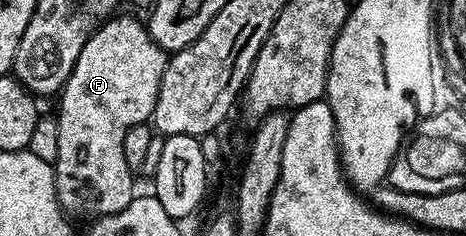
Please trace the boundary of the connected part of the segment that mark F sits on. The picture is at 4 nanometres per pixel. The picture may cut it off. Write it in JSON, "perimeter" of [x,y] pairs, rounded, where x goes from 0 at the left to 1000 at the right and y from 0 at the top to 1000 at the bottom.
{"perimeter":[[[240,68],[223,85],[189,157],[174,233],[152,305],[152,331],[135,356],[124,398],[127,568],[122,572],[122,674],[118,703],[118,805],[127,873],[137,903],[189,903],[189,924],[223,919],[268,894],[294,831],[285,725],[268,691],[268,555],[322,517],[328,453],[337,436],[337,386],[345,369],[345,318],[363,254],[358,212],[324,161],[313,102],[290,72]]]}

